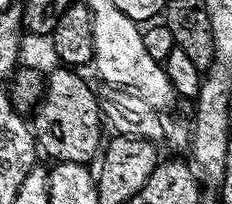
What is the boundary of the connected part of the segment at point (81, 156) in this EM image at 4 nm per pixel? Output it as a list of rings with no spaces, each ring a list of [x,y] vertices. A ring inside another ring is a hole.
[[[56,66],[56,69],[46,76],[42,99],[35,109],[36,117],[31,117],[30,127],[43,155],[45,152],[46,155],[53,156],[53,161],[62,164],[74,162],[91,165],[102,148],[102,104],[97,93],[95,96],[91,86],[76,72],[79,71],[68,66]]]

